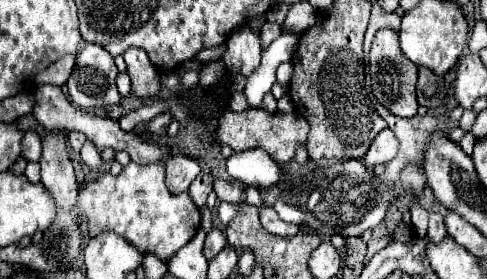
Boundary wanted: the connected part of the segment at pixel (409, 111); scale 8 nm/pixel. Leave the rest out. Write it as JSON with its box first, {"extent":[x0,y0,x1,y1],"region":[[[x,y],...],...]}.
{"extent":[370,30,418,116],"region":[[[380,30],[372,42],[370,50],[370,74],[372,86],[376,90],[376,98],[382,106],[386,106],[394,116],[416,116],[418,100],[416,100],[416,80],[418,80],[418,66],[410,62],[398,44],[398,34],[394,30]]]}

